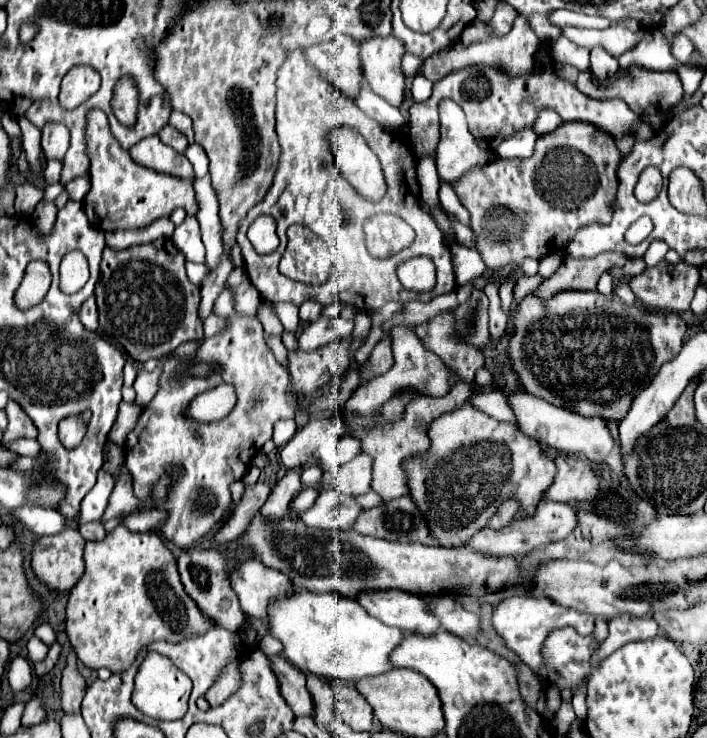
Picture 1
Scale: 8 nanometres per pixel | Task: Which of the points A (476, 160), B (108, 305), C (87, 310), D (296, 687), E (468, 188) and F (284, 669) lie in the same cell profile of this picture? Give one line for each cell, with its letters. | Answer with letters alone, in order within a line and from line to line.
A
B
C
D F
E

